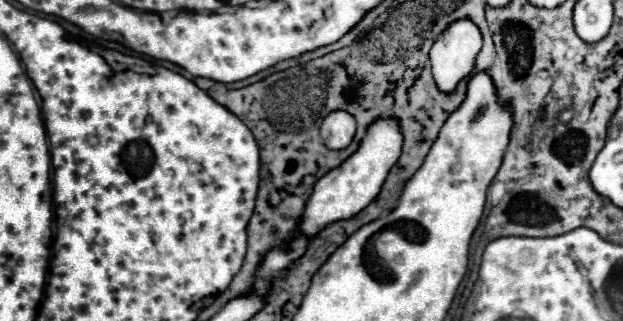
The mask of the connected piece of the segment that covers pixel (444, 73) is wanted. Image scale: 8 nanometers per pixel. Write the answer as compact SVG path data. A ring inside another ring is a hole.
M471 20L451 24L437 38L429 56L435 84L443 94L453 94L457 84L473 72L479 50L481 32Z

